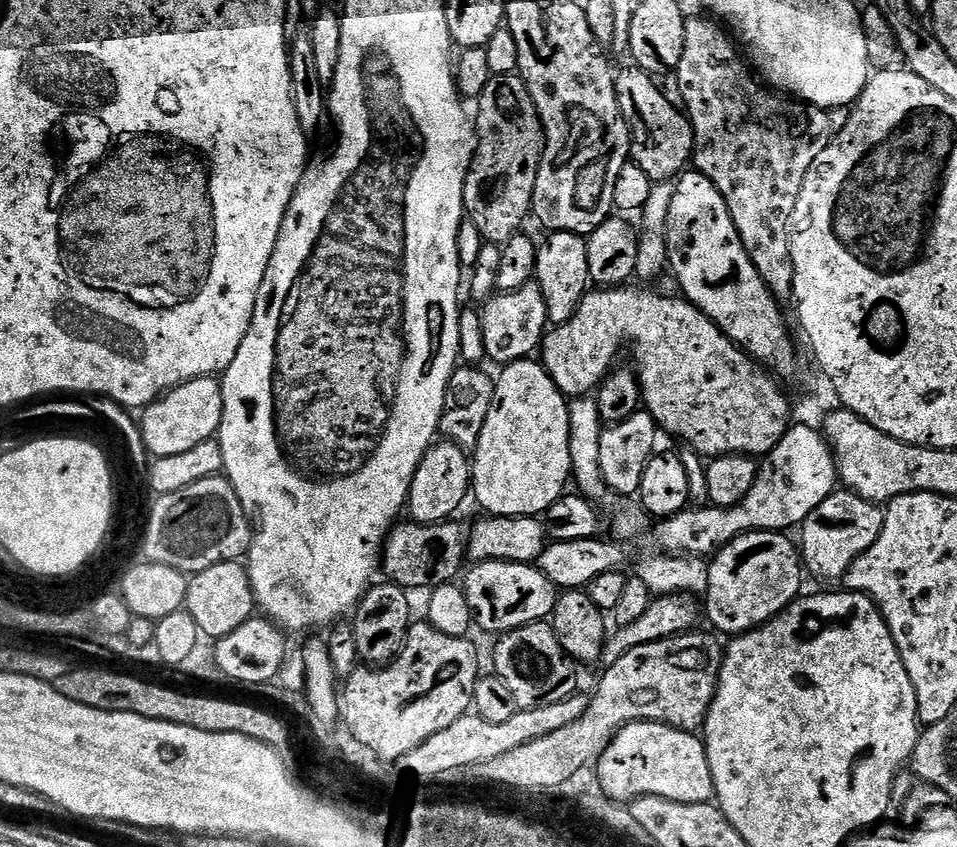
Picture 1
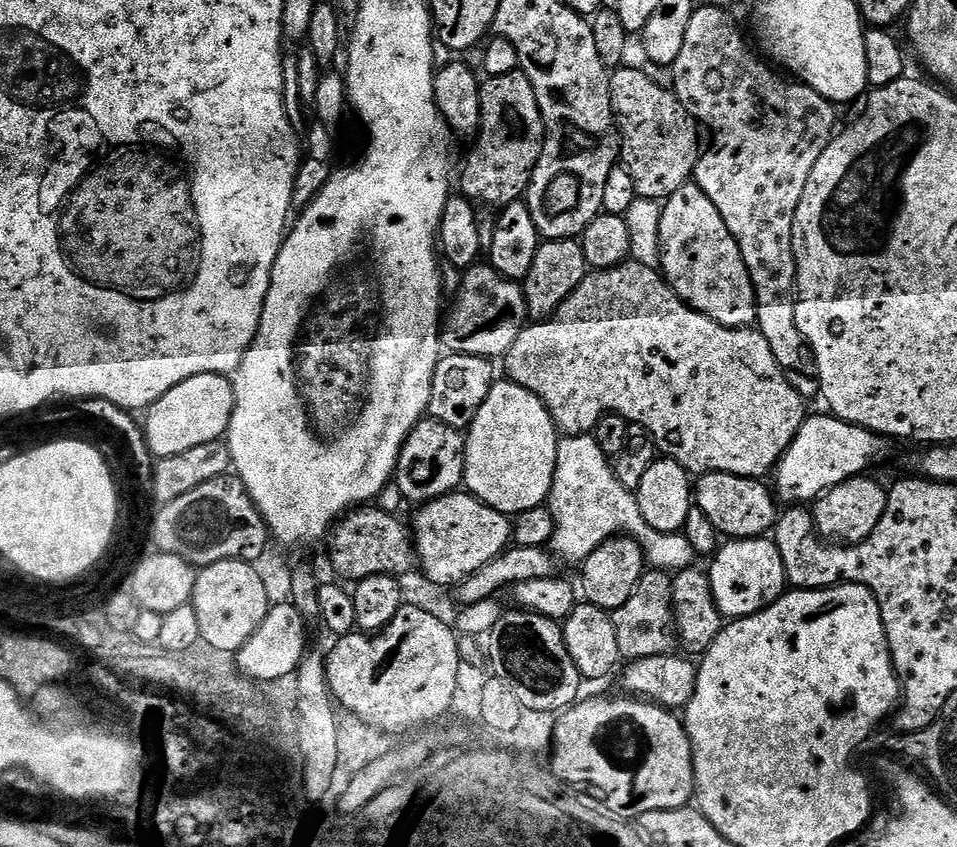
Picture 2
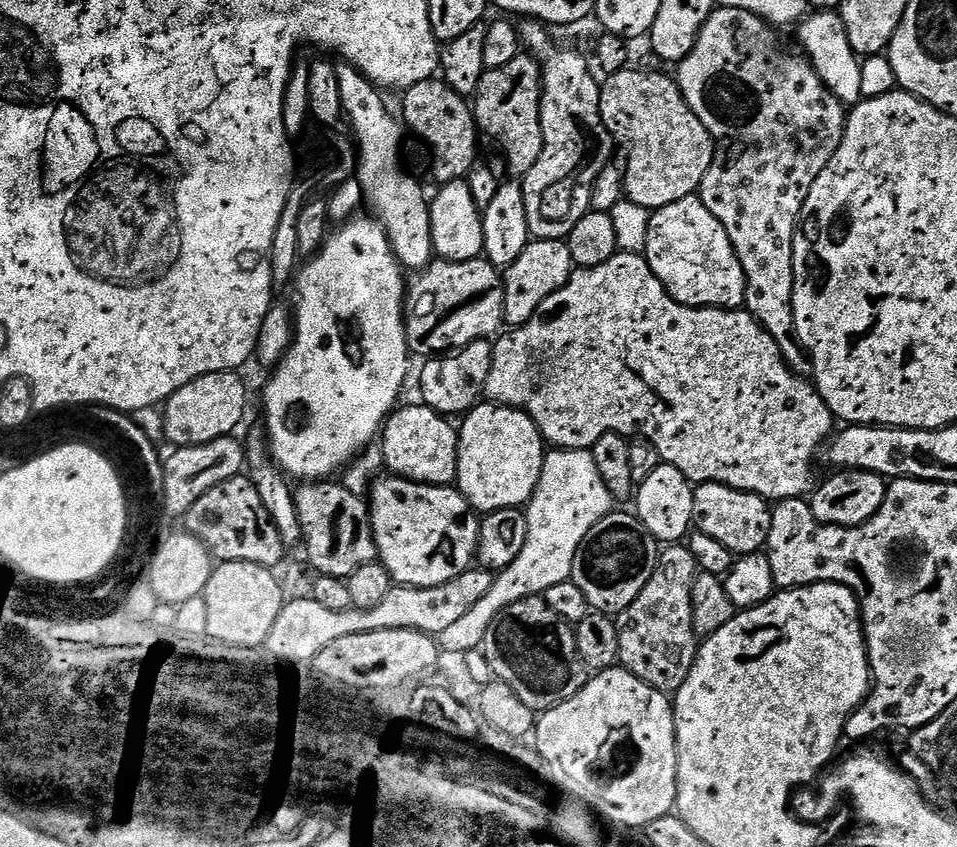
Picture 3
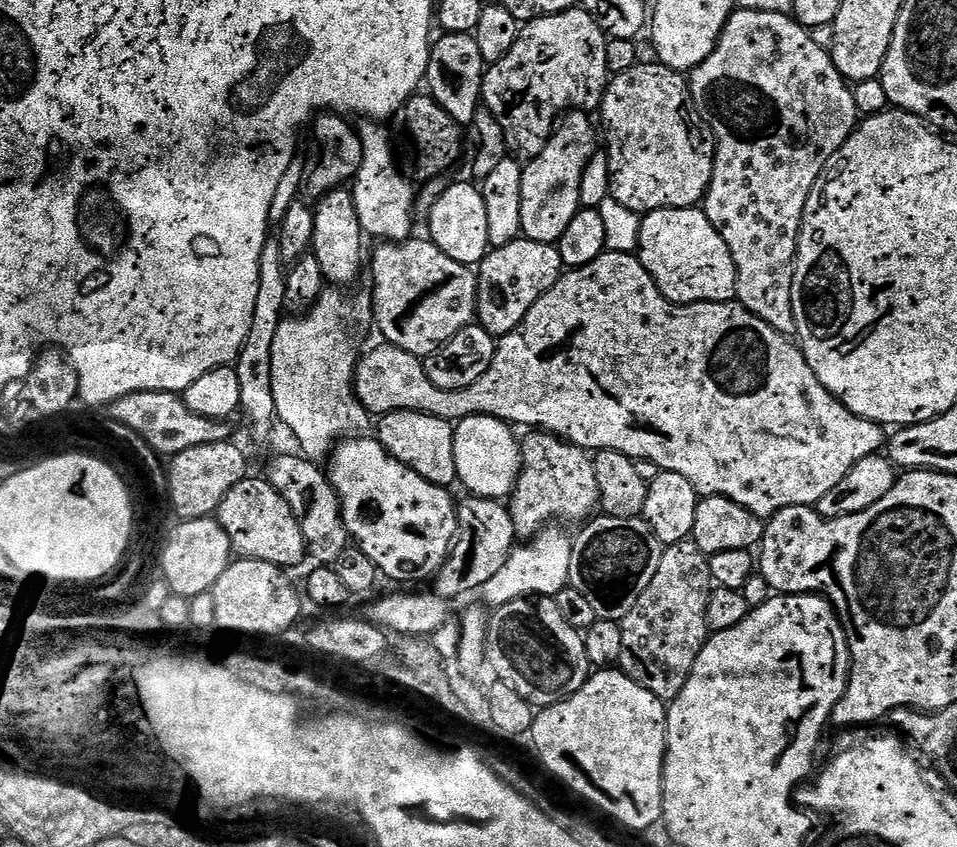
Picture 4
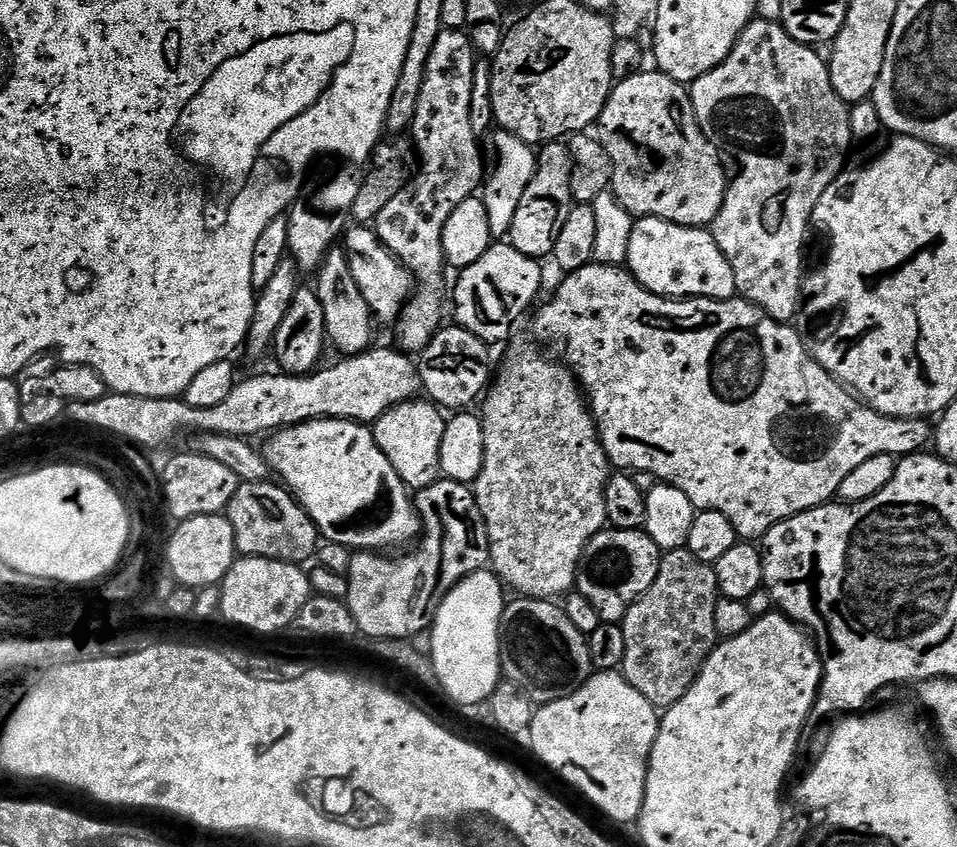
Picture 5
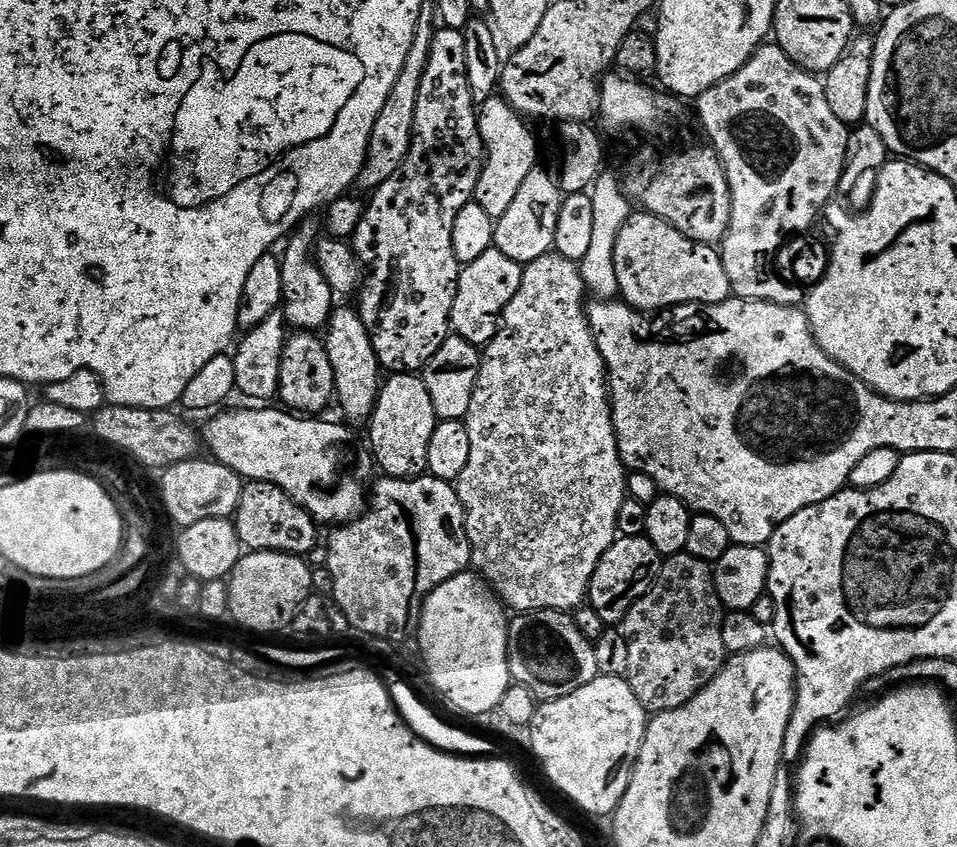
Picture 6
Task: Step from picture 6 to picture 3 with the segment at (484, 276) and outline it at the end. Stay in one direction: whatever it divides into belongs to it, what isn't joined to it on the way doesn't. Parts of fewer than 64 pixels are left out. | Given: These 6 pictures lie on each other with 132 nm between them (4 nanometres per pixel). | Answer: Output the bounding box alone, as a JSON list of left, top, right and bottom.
[504,239,574,328]

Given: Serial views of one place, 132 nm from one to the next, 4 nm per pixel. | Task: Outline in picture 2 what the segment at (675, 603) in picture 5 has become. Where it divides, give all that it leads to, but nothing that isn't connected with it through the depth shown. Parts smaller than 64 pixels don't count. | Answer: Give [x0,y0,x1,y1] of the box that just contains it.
[611,571,678,661]

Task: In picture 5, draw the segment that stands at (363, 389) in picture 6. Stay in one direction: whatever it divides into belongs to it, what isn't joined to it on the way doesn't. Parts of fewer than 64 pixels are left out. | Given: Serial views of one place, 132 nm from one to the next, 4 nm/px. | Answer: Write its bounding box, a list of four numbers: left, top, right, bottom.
[314,246,374,357]

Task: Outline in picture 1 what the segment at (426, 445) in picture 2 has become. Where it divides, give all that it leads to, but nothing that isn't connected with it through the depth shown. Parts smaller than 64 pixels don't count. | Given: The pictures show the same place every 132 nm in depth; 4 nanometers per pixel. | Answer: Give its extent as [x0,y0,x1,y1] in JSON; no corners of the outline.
[407,439,472,524]

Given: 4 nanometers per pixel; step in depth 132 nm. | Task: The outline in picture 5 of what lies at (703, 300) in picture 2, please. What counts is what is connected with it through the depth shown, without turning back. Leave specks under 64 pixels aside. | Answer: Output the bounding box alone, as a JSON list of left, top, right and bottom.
[626,216,737,300]

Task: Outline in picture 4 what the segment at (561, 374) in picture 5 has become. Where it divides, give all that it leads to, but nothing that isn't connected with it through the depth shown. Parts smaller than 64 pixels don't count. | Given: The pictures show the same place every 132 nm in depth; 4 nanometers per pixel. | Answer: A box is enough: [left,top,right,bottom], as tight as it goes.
[510,436,600,538]

